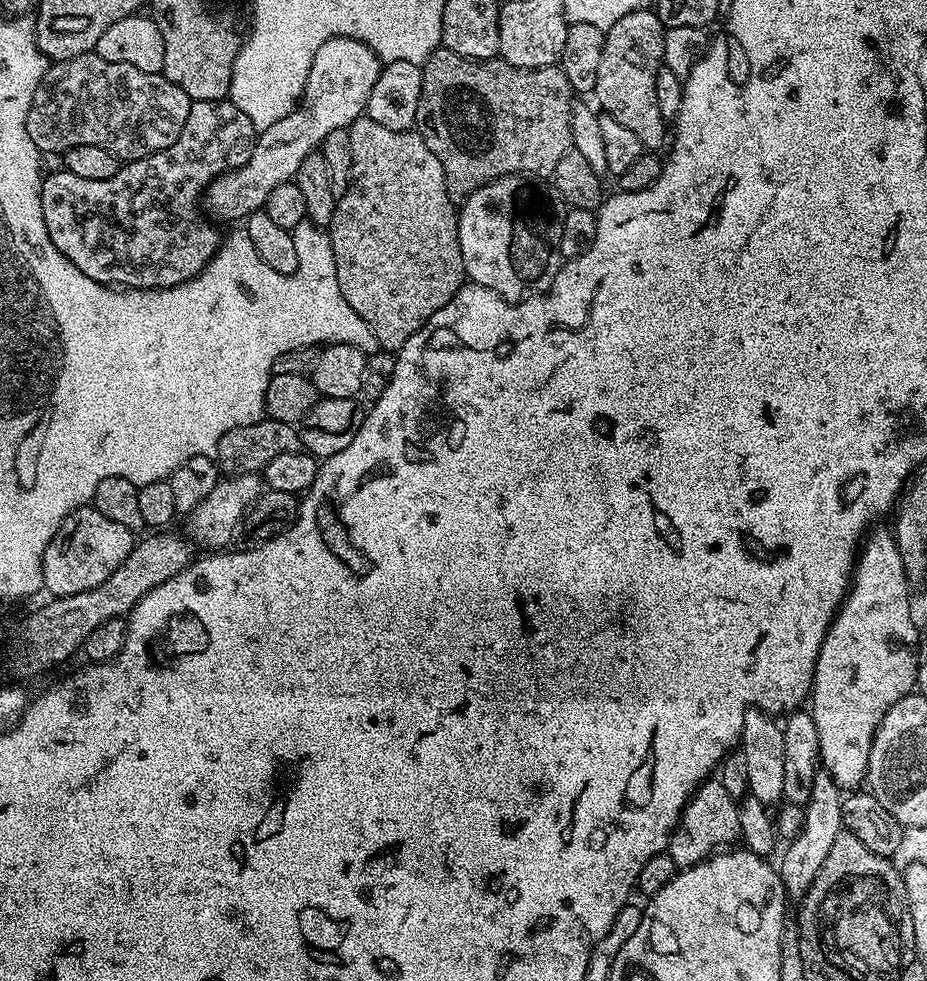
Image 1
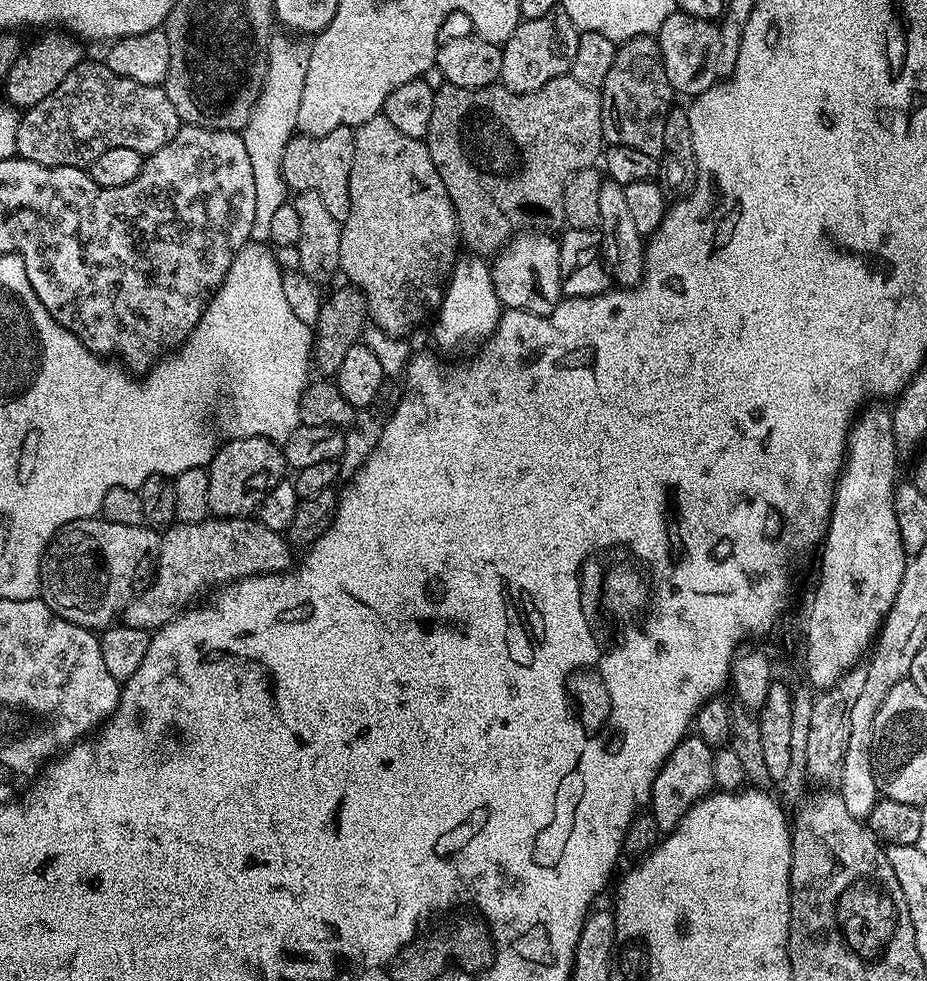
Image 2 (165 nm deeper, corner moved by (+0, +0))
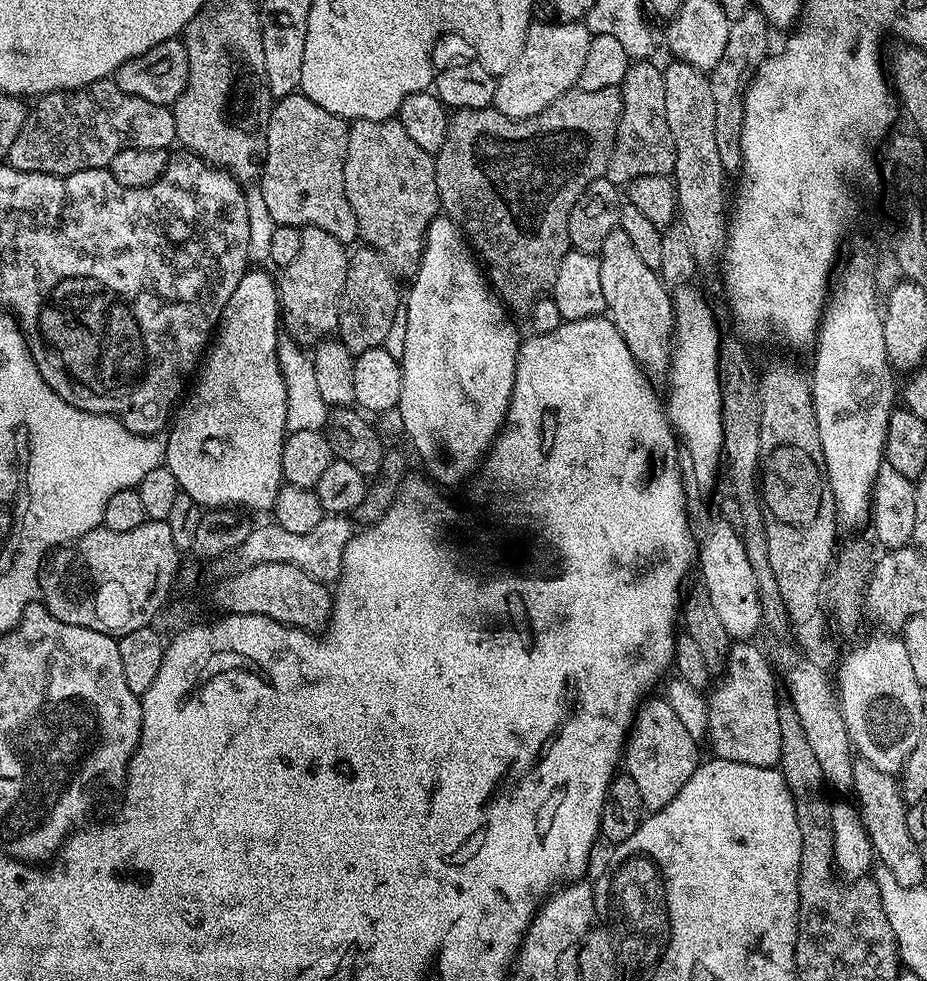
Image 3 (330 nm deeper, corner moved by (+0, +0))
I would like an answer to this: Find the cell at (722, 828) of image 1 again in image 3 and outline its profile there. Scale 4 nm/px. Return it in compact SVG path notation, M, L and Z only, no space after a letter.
M645 699L639 709L622 757L626 774L634 778L638 791L642 793L644 807L649 813L662 810L666 802L674 802L678 790L682 790L682 786L690 782L690 774L694 774L694 770L702 762L701 745L690 738L685 724L678 719L678 714L674 714L667 699L652 699Z

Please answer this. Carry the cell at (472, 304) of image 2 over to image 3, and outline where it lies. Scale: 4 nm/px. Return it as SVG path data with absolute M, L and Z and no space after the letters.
M437 214L430 222L430 226L424 235L424 253L415 276L411 277L410 284L412 284L412 289L409 290L408 296L406 292L406 350L403 356L399 357L400 369L402 370L402 394L398 407L402 414L402 422L406 422L407 443L409 445L412 443L413 450L424 459L425 470L423 469L423 471L441 489L443 489L442 487L456 488L463 480L468 480L471 476L473 479L474 473L481 467L484 457L488 455L488 449L491 448L496 437L500 434L501 426L504 425L514 390L514 370L516 369L516 359L522 343L522 336L516 333L516 324L512 321L515 319L510 315L508 309L500 303L500 297L496 295L491 283L486 279L485 273L482 271L481 265L478 263L464 233L446 215Z

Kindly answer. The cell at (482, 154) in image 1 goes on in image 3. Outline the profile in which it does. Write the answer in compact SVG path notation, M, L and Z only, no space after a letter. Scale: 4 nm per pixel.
M579 86L550 102L542 114L525 120L506 118L506 114L491 106L457 108L449 115L446 142L442 142L442 150L434 153L440 207L443 215L450 217L464 233L509 313L531 313L537 300L551 289L558 266L562 266L562 258L570 250L570 210L574 210L582 190L607 173L621 118L619 88L582 90Z

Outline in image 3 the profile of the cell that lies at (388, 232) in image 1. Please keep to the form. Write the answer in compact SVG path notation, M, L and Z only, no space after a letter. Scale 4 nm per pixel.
M399 119L354 120L348 125L344 181L346 198L350 202L350 210L354 210L354 218L358 218L363 243L379 252L400 276L415 276L424 253L424 235L430 222L441 211L433 153L416 145L410 134L402 130Z

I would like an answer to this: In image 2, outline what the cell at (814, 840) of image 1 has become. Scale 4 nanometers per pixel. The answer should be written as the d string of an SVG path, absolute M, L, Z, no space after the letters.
M864 666L851 668L841 680L823 689L815 697L810 719L810 734L807 735L806 766L813 781L821 780L821 785L832 786L842 774L842 762L846 759L846 745L850 743L850 709L860 697L868 677Z

